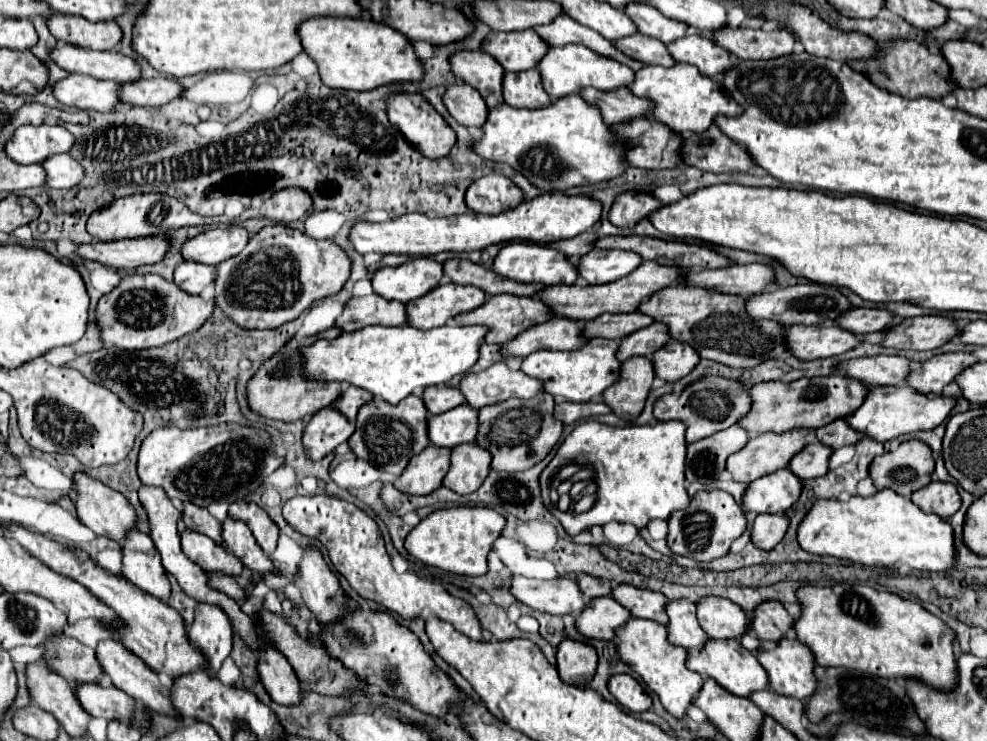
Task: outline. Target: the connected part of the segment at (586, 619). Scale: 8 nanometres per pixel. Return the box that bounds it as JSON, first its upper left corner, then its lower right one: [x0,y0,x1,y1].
[576,597,630,641]

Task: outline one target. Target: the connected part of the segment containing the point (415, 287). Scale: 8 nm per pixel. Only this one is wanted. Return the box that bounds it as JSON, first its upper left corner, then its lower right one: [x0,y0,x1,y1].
[372,257,444,303]

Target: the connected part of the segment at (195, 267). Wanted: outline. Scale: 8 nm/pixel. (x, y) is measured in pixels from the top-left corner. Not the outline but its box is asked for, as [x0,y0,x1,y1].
[174,261,216,295]

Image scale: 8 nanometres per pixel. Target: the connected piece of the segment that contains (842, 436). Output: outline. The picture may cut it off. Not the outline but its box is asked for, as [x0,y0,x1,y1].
[816,419,864,447]

